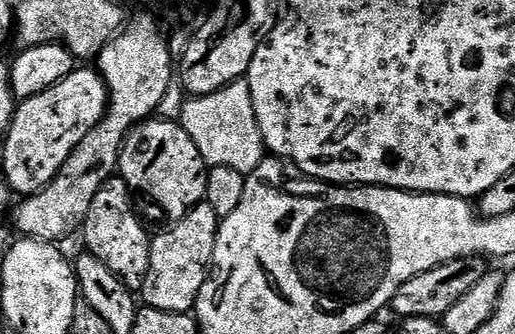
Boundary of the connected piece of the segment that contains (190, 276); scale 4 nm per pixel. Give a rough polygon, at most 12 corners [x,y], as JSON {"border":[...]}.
{"border":[[207,201],[151,240],[141,298],[191,314],[221,219]]}

